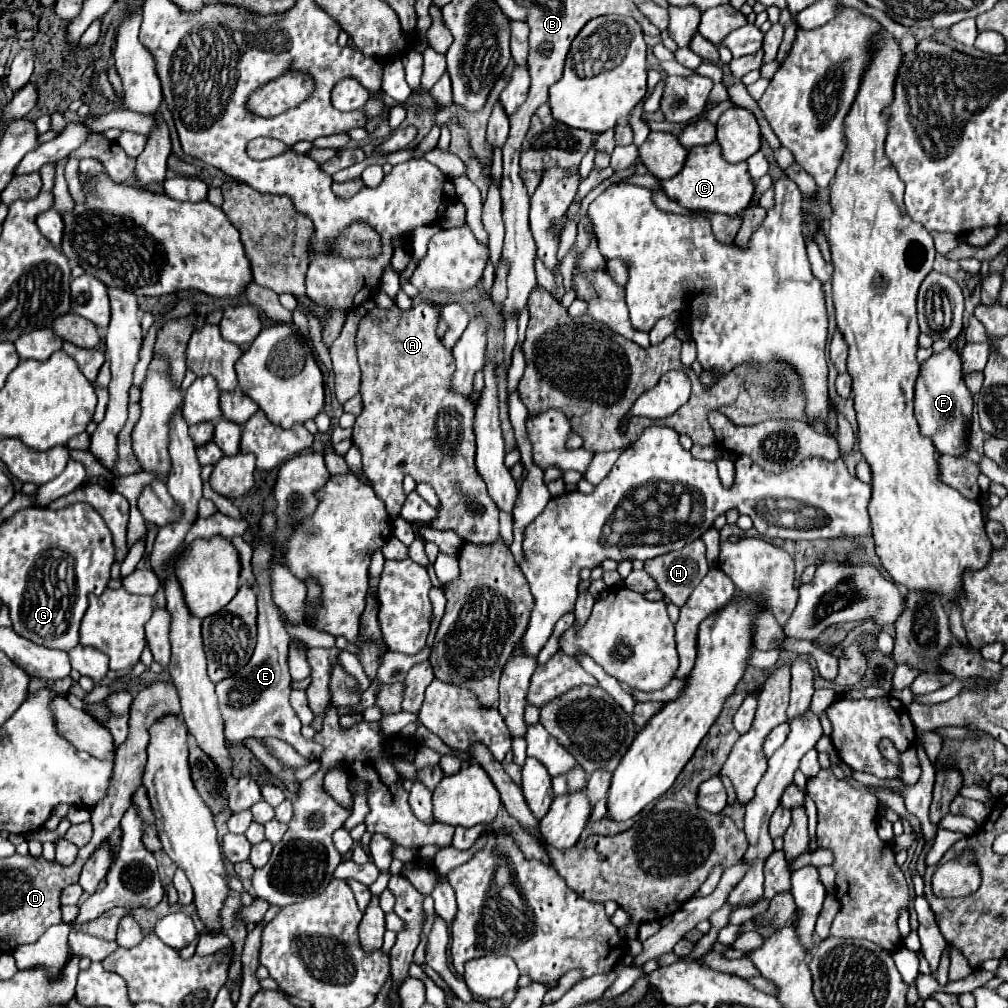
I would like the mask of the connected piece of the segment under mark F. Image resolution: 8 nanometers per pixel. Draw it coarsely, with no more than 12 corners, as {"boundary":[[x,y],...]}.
{"boundary":[[955,349],[933,353],[915,417],[939,455],[967,451],[973,397]]}

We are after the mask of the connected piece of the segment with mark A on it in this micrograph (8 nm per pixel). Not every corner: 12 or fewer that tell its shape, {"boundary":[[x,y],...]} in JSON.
{"boundary":[[439,307],[359,321],[353,441],[391,519],[403,477],[431,527],[477,545],[499,509],[475,469],[475,403],[451,391]]}

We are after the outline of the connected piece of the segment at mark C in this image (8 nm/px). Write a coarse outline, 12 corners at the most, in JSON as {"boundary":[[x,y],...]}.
{"boundary":[[717,143],[689,151],[661,181],[691,211],[739,215],[755,185]]}

